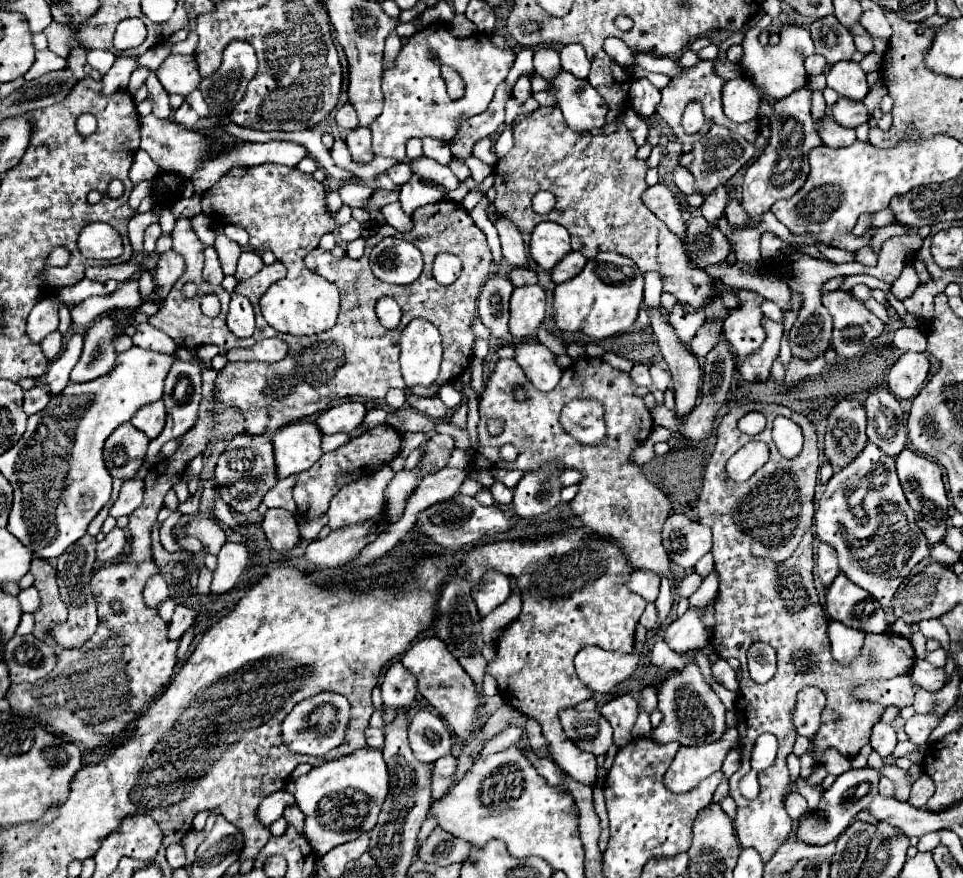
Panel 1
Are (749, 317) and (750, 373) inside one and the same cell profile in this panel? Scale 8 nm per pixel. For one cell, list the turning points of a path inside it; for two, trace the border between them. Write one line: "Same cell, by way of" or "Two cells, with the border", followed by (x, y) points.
Two cells, with the border (738, 360), (746, 359), (763, 344), (766, 337), (766, 331), (762, 326), (762, 318), (764, 317)

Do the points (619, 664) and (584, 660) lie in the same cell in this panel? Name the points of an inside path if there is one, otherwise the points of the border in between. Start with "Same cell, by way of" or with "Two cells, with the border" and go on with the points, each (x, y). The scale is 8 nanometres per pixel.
Same cell, by way of (602, 658)

